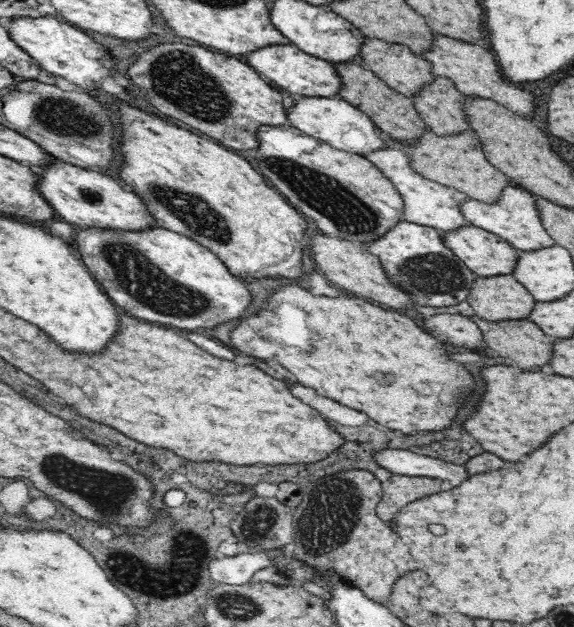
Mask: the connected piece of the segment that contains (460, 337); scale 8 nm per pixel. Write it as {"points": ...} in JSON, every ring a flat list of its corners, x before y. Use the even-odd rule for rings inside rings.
{"points":[[446,313,425,316,423,329,439,337,441,341,447,341,449,345,461,345,469,350,485,349,481,330,467,316]]}

